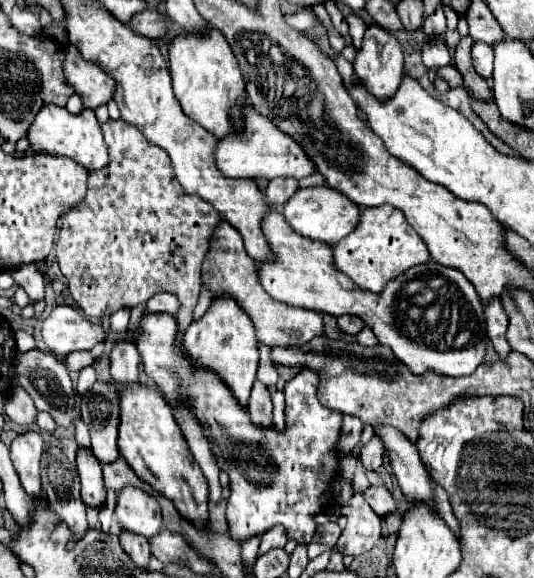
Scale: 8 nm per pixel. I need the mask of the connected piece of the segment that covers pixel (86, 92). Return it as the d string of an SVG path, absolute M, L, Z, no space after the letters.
M75 46L65 48L65 76L69 78L75 92L81 96L85 108L95 110L101 104L107 104L115 94L115 80L99 70L95 64L83 60L81 52Z

